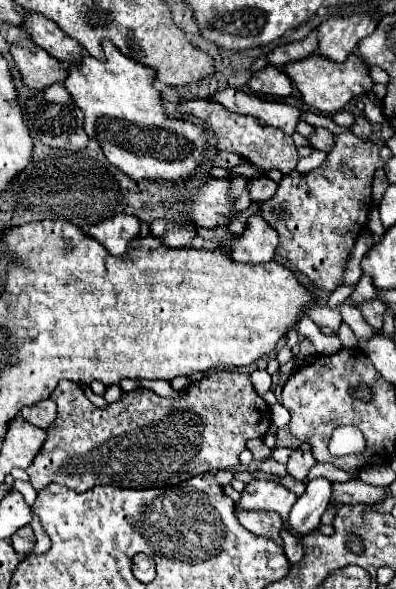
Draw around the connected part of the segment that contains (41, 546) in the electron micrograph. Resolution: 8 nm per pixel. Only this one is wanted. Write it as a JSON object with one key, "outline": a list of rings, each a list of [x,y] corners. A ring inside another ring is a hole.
{"outline":[[[36,514],[32,516],[30,526],[32,526],[34,536],[36,536],[36,546],[34,546],[32,554],[46,554],[50,550],[50,538],[48,538],[48,534],[44,534],[44,528],[40,526],[40,520],[36,518]]]}

